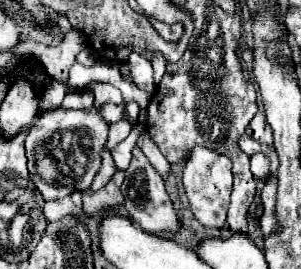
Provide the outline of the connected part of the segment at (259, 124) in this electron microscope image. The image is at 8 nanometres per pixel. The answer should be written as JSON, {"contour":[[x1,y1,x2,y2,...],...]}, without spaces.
{"contour":[[262,110,256,112,256,116,252,118,246,134,257,142,272,144,272,130,270,130,270,126,266,122,266,114,262,114]]}

